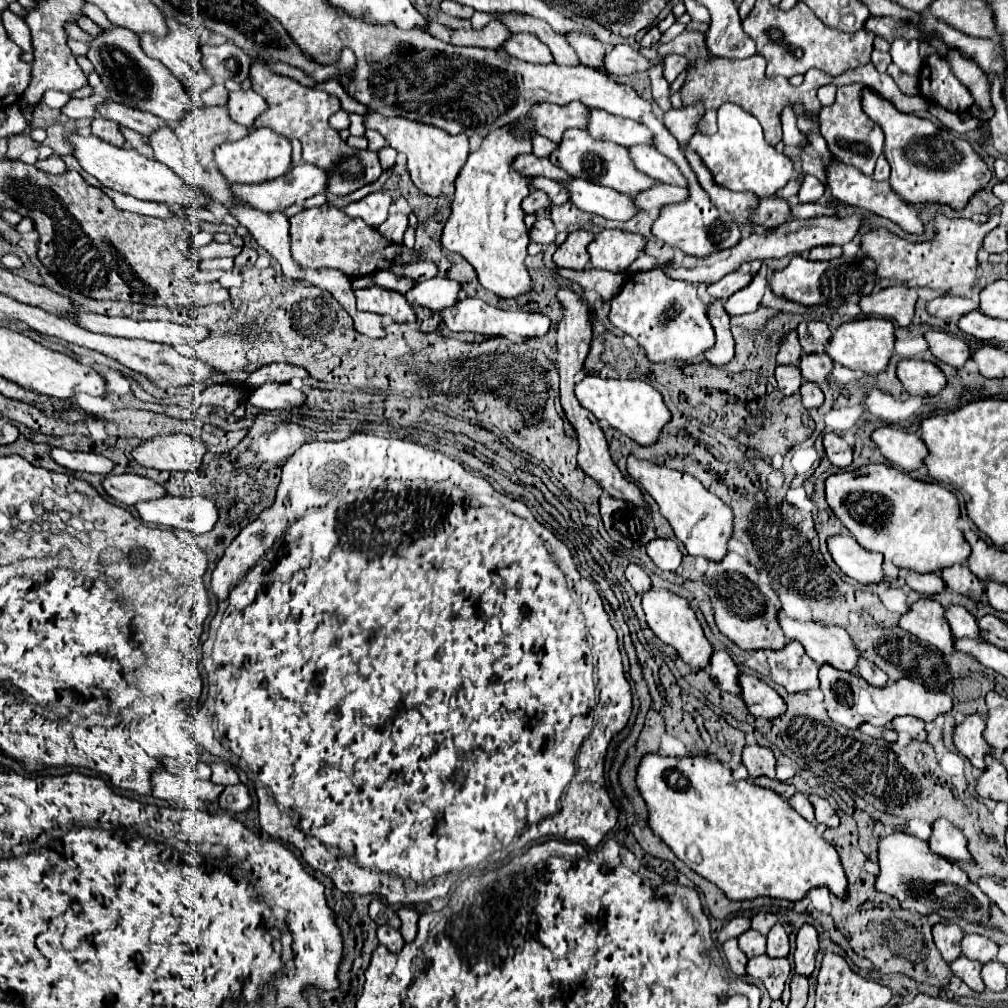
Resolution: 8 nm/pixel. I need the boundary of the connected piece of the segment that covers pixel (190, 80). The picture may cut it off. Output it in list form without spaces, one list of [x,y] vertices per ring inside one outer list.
[[[166,18],[166,26],[168,26],[168,34],[166,36],[158,38],[158,36],[154,36],[150,32],[144,32],[140,36],[140,44],[142,44],[146,54],[158,58],[166,68],[170,68],[170,72],[186,86],[186,92],[190,94],[190,98],[200,100],[200,94],[206,88],[210,88],[214,84],[214,80],[212,80],[212,76],[206,74],[206,70],[202,66],[202,54],[198,50],[198,42],[196,42],[192,30],[188,26],[184,26],[184,24],[180,24],[178,20]]]

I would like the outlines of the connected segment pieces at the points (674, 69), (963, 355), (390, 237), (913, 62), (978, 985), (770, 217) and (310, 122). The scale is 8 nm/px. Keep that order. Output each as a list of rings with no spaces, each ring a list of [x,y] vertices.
[[[666,56],[664,58],[664,62],[662,62],[662,66],[664,66],[664,78],[668,80],[668,82],[674,82],[676,78],[678,78],[678,74],[682,74],[682,70],[686,68],[686,60],[682,60],[682,56]]]
[[[930,330],[924,334],[924,338],[928,340],[930,352],[940,360],[946,362],[954,368],[962,368],[966,364],[966,360],[970,360],[972,352],[968,348],[968,344],[956,336],[950,336],[946,332],[938,332],[938,330]]]
[[[392,214],[388,220],[378,228],[378,232],[392,244],[402,244],[402,234],[408,228],[408,216],[406,214]]]
[[[894,40],[890,48],[892,62],[906,74],[916,76],[922,68],[922,56],[918,54],[918,40]]]
[[[960,956],[960,958],[956,958],[954,962],[950,962],[950,970],[952,970],[960,980],[964,980],[970,988],[974,988],[976,992],[982,992],[982,990],[984,990],[984,984],[982,984],[982,980],[980,980],[980,968],[982,968],[980,962],[972,962],[972,960],[968,960],[966,956]]]
[[[780,198],[760,200],[758,210],[750,214],[752,226],[762,228],[762,230],[776,228],[778,224],[784,224],[790,218],[792,216],[790,216],[790,210],[788,210],[788,202],[786,200],[780,200]]]
[[[262,62],[252,64],[250,76],[252,76],[252,90],[256,94],[260,94],[268,104],[268,110],[254,122],[254,126],[256,128],[266,126],[282,136],[298,138],[302,144],[304,162],[324,168],[324,172],[328,176],[326,190],[330,194],[344,196],[344,194],[350,194],[370,182],[376,182],[380,178],[382,168],[380,168],[378,156],[370,150],[356,150],[356,154],[354,154],[354,148],[350,148],[338,136],[338,132],[334,128],[330,128],[328,118],[340,110],[340,100],[336,96],[306,88],[292,78],[278,76],[278,74],[266,70]]]

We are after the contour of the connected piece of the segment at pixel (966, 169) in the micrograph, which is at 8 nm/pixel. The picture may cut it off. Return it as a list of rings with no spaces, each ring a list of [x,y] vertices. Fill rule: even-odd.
[[[864,88],[862,96],[866,100],[866,116],[884,132],[884,156],[892,166],[890,184],[900,198],[906,202],[940,202],[964,208],[968,198],[988,184],[992,172],[964,138],[952,136],[952,132],[934,126],[926,118],[896,110],[892,102],[880,98],[870,88]]]

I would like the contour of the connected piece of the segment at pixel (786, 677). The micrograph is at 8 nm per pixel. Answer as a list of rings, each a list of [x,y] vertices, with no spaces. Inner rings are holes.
[[[790,640],[780,650],[766,650],[772,680],[788,692],[818,688],[818,664],[806,656],[802,644]]]

